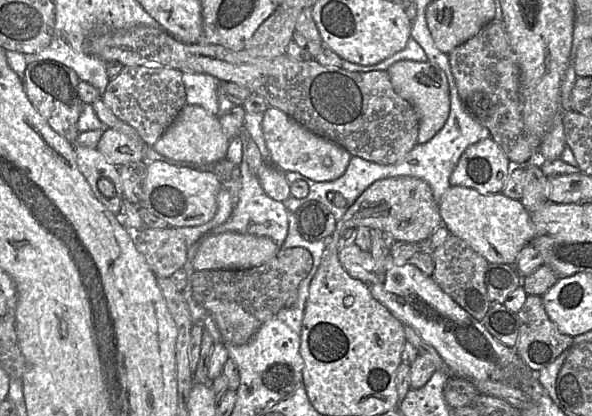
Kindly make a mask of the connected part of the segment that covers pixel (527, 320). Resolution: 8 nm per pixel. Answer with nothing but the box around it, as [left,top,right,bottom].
[515,295,573,371]

